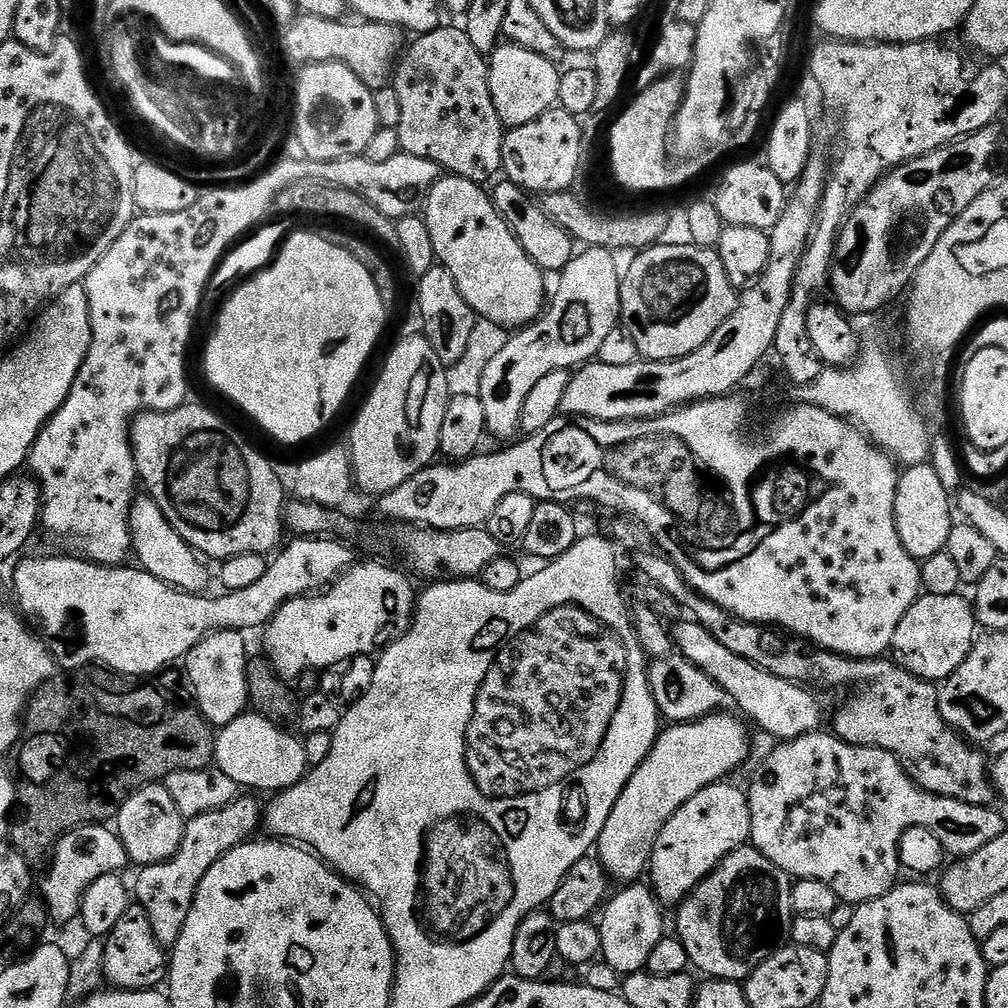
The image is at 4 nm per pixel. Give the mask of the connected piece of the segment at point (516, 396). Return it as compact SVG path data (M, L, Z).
M588 248L585 256L573 255L571 262L559 273L560 285L556 288L556 301L547 305L546 311L535 322L519 329L513 340L508 340L488 360L484 373L480 376L478 395L482 406L486 406L486 422L488 431L494 437L504 442L512 442L521 435L522 417L526 398L546 374L568 372L595 361L600 355L602 342L621 323L620 286L622 283L622 268L616 265L616 260L607 248Z

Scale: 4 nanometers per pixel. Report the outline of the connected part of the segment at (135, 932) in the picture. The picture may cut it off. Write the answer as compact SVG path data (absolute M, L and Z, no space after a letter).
M129 907L122 922L118 922L118 926L114 926L114 930L108 933L103 943L105 948L104 979L113 989L126 992L147 992L159 989L165 983L170 967L170 956L160 945L158 938L154 938L154 926L150 926L150 918L144 908Z

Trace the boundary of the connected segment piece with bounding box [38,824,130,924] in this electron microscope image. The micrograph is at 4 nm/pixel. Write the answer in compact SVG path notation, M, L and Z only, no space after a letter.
M88 824L85 828L67 832L56 843L51 860L52 865L49 866L44 881L41 884L39 881L38 892L48 906L49 917L60 924L68 924L79 917L82 898L89 886L98 882L98 878L123 873L123 868L130 864L119 835L104 824Z

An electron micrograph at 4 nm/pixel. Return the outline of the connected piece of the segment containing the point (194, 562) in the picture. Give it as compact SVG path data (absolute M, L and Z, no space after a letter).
M140 494L132 501L128 525L132 531L132 552L135 559L136 556L140 559L137 560L139 567L145 572L154 574L154 578L166 582L172 588L181 588L184 592L200 594L207 589L204 587L208 584L209 565L201 559L195 548L191 548L180 537L178 530L170 526L166 514L162 514L158 502L154 502L151 496Z

